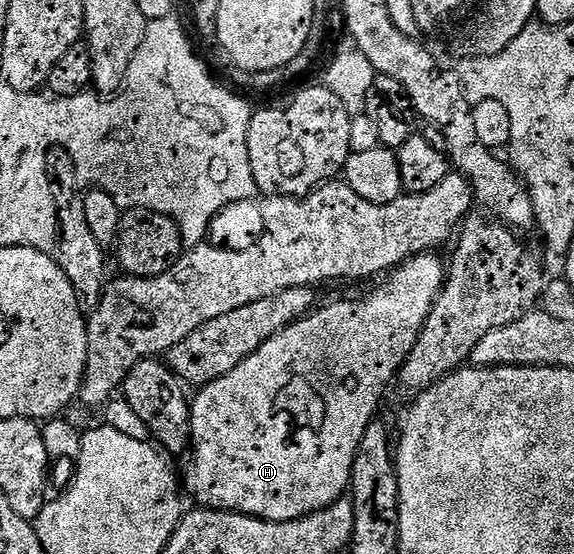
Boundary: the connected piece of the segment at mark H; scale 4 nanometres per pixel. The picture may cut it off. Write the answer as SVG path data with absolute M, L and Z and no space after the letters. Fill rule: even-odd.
M438 254L414 256L407 260L401 268L394 269L385 277L386 285L375 292L367 294L363 300L340 300L330 304L327 308L316 310L303 320L290 324L280 334L273 338L248 357L236 370L232 370L224 378L212 384L207 384L193 397L190 404L190 469L184 476L184 488L190 491L195 505L215 512L232 512L240 516L252 516L255 520L265 520L271 524L287 524L293 520L303 520L306 516L314 516L317 512L324 512L332 505L339 503L347 495L350 486L350 475L354 459L358 453L360 442L364 438L364 430L379 415L378 407L382 404L382 395L386 387L395 383L398 371L405 364L412 346L416 346L416 338L422 333L428 314L432 306L442 295L442 286L446 282L447 265Z

